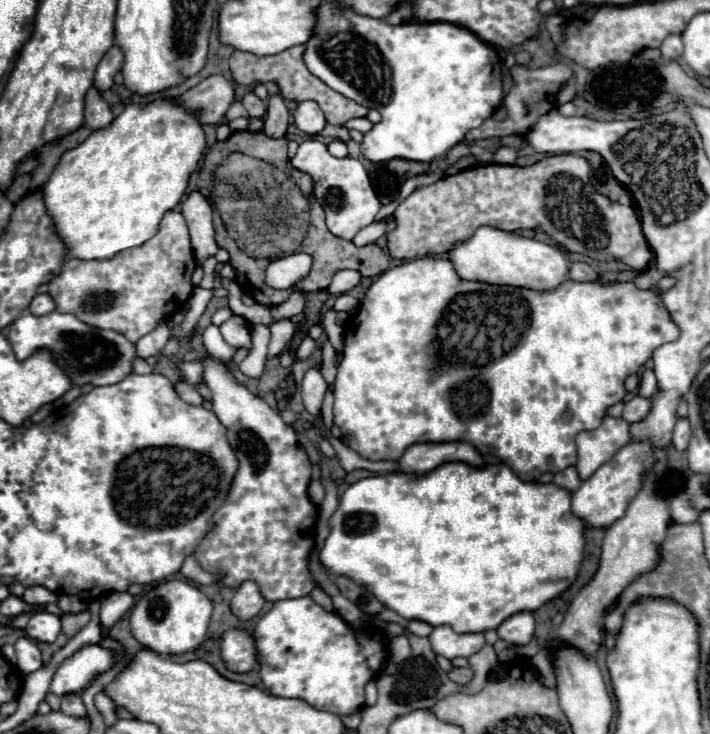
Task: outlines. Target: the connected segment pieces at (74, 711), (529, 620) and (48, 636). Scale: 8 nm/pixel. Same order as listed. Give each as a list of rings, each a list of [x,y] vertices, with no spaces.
[[[66,694],[62,698],[62,708],[60,710],[68,716],[86,716],[86,706],[82,702],[82,696],[78,696],[78,694]]]
[[[518,612],[516,616],[504,620],[496,632],[504,642],[524,646],[534,638],[534,626],[534,616],[530,612]]]
[[[36,612],[28,620],[26,634],[38,642],[54,642],[60,634],[60,618],[50,612]]]

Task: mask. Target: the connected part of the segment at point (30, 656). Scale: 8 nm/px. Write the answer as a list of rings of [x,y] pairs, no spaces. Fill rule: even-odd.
[[[20,638],[14,644],[14,648],[16,648],[16,666],[20,668],[20,672],[30,674],[30,672],[36,672],[38,668],[42,668],[42,652],[36,642],[32,642],[28,638]]]

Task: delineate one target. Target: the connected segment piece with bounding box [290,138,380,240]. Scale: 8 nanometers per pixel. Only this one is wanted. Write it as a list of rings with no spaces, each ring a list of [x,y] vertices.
[[[304,140],[296,152],[296,156],[290,160],[290,164],[294,168],[298,168],[300,172],[306,172],[312,176],[314,180],[314,196],[320,202],[320,206],[324,206],[326,212],[326,224],[328,230],[344,240],[352,240],[354,234],[372,224],[378,210],[380,210],[380,202],[370,186],[370,178],[364,170],[364,166],[360,164],[360,160],[354,158],[334,158],[328,150],[326,144],[318,142],[318,140]]]

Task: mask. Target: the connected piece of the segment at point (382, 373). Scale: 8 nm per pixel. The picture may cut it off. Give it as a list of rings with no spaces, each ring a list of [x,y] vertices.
[[[416,258],[416,260],[410,260],[410,262],[404,262],[396,268],[390,268],[386,272],[380,274],[378,280],[374,280],[374,284],[368,288],[364,300],[362,300],[362,306],[356,314],[350,316],[350,324],[344,324],[344,352],[340,356],[340,362],[338,362],[338,372],[336,372],[336,380],[334,380],[334,424],[342,430],[342,442],[352,448],[354,452],[358,452],[362,458],[366,460],[398,460],[404,452],[404,448],[416,444],[416,442],[454,442],[454,440],[460,440],[460,442],[470,442],[480,454],[494,454],[496,458],[500,458],[502,462],[506,462],[512,472],[516,476],[520,476],[522,480],[530,482],[530,480],[536,480],[538,474],[542,472],[560,472],[564,470],[566,466],[574,466],[576,464],[576,444],[574,444],[574,436],[580,432],[580,430],[594,430],[602,424],[604,416],[606,416],[606,410],[610,406],[614,406],[616,402],[622,402],[624,394],[626,394],[626,388],[624,388],[624,380],[630,376],[630,374],[636,374],[646,362],[648,358],[652,356],[652,352],[662,346],[664,342],[672,342],[672,340],[678,340],[680,336],[680,328],[676,326],[676,322],[672,320],[670,312],[666,310],[666,306],[662,304],[662,294],[660,290],[642,290],[638,288],[634,282],[574,282],[574,280],[564,280],[560,286],[556,286],[554,290],[528,290],[528,288],[502,288],[502,286],[490,286],[490,284],[482,284],[482,282],[468,282],[468,280],[462,280],[460,276],[456,276],[456,270],[452,268],[450,260],[444,260],[444,258]]]

